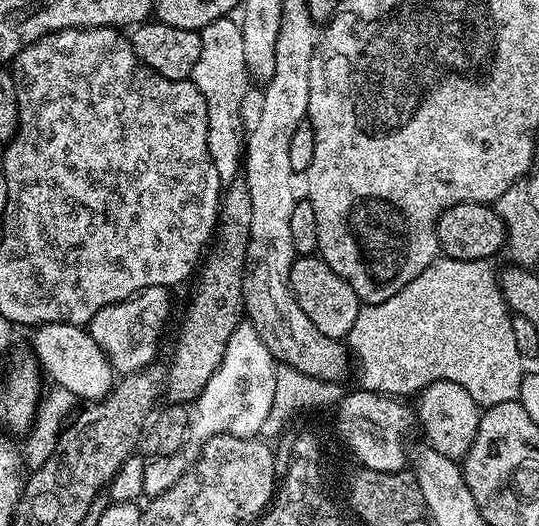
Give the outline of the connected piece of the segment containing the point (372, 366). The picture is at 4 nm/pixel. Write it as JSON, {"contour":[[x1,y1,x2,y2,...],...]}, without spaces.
{"contour":[[438,258,434,260,431,266,427,266,427,270,423,270,423,274,419,274,419,278,407,282,407,286,403,286,403,290,399,290,399,294,387,298,387,302,362,306,355,318,355,326,351,326,349,331,347,347,352,359,356,363,357,360,361,363,358,368,356,365,355,376,357,372,358,378,362,380,360,383,363,385,363,388,371,392,384,393,389,397,413,398,431,382,446,380,447,382,455,382,459,386,463,386,463,390,467,390,467,394,471,394,471,398,475,398,475,402,479,406,516,400,523,375,523,367,521,368,523,357,520,350,515,346,513,316,510,313,509,305,506,304,501,293,498,273,495,270,493,273,491,265,492,263,489,260,450,260,448,258]]}

